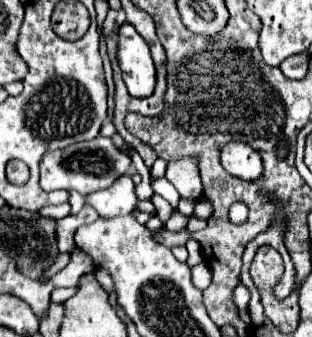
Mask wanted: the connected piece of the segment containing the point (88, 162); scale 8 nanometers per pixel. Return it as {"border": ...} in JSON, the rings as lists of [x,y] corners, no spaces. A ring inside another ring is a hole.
{"border":[[[96,137],[92,141],[74,143],[60,151],[48,151],[46,157],[40,163],[40,187],[44,191],[56,191],[56,189],[76,189],[80,195],[90,195],[94,191],[110,187],[118,177],[124,177],[130,173],[130,157],[122,153],[112,139],[108,137]]]}

